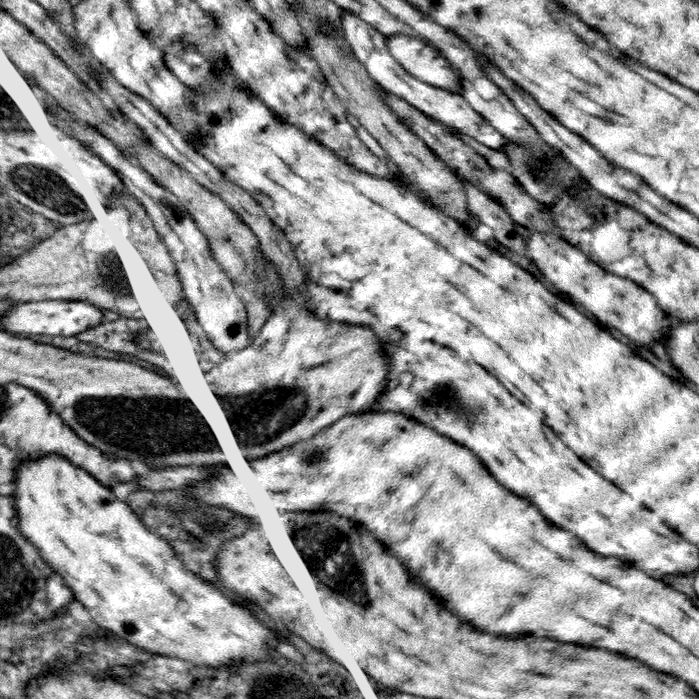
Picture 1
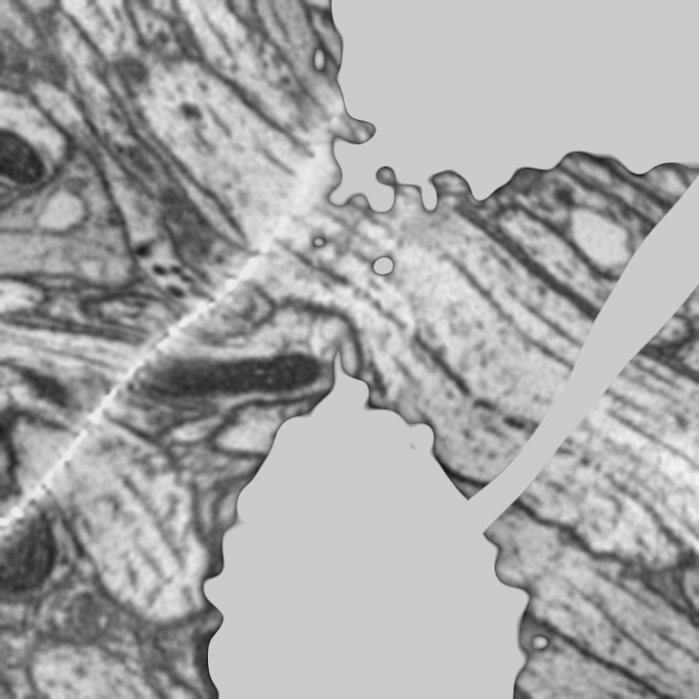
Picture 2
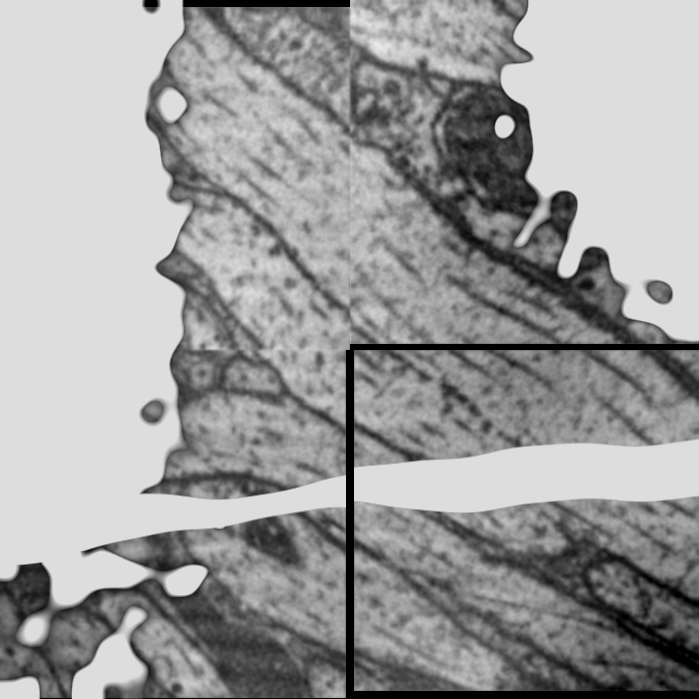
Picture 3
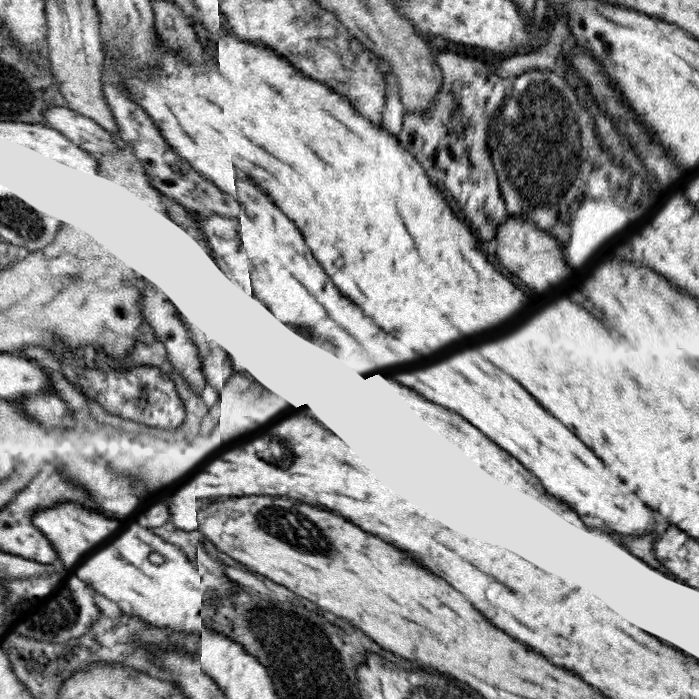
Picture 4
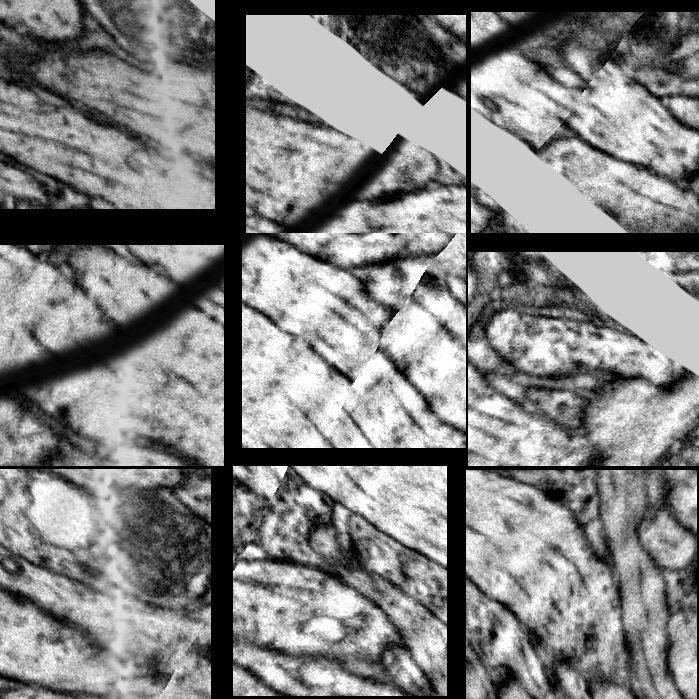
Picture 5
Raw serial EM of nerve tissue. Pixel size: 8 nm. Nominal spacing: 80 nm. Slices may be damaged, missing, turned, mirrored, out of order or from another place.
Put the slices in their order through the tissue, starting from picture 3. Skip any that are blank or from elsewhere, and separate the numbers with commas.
3, 5, 4, 2, 1

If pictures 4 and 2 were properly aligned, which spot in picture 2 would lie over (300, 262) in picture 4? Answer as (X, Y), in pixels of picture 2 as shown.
(277, 255)

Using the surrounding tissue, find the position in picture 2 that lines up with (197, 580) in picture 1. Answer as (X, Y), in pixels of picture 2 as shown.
(200, 534)

